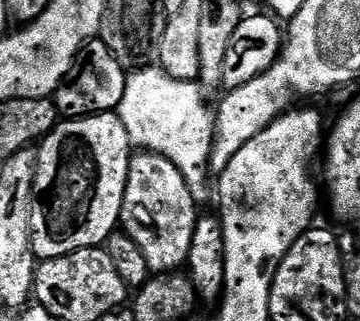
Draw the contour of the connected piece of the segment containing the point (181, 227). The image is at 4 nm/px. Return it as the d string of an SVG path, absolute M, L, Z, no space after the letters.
M144 150L130 155L127 190L121 207L120 227L143 252L150 273L173 274L184 269L191 254L191 240L195 238L195 226L199 215L198 201L194 200L183 174L167 158Z

